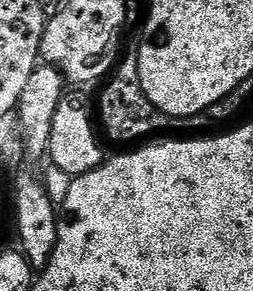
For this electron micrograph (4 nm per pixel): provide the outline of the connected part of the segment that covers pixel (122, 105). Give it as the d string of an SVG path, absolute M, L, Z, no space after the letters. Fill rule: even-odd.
M134 56L125 58L116 65L109 81L106 83L108 86L99 94L99 118L97 114L97 122L105 138L105 133L107 133L108 139L106 138L106 141L108 143L110 143L109 141L120 142L123 145L120 147L131 148L136 144L184 142L194 138L206 138L212 133L210 117L207 114L181 116L180 118L162 114L147 99L147 92L141 88L137 60Z

